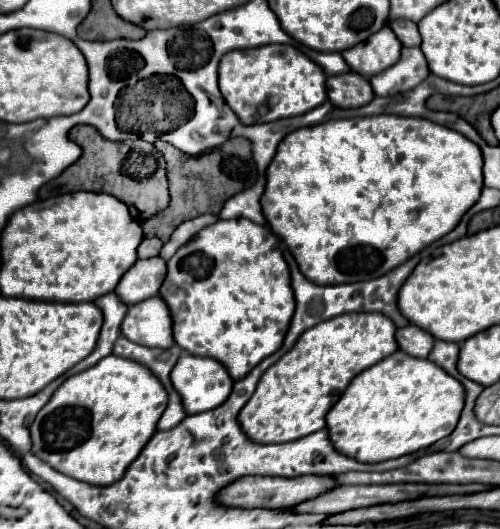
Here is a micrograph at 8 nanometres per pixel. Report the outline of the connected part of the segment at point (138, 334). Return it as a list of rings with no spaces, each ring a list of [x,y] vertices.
[[[155,295],[131,305],[121,323],[121,333],[139,345],[161,349],[171,347],[175,343],[171,335],[171,313],[167,311],[163,297]]]

